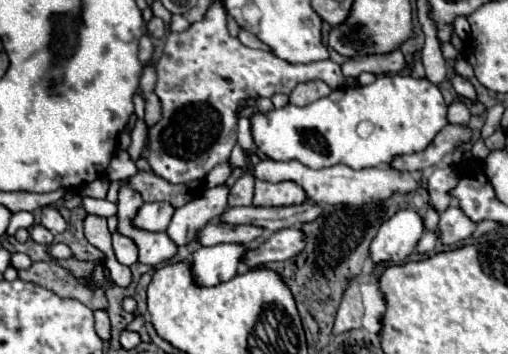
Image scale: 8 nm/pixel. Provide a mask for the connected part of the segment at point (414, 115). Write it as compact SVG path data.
M387 74L369 86L345 86L299 108L287 104L265 114L251 114L251 136L259 152L271 160L299 160L311 168L345 164L355 170L389 164L399 154L425 150L447 124L447 104L429 80Z

